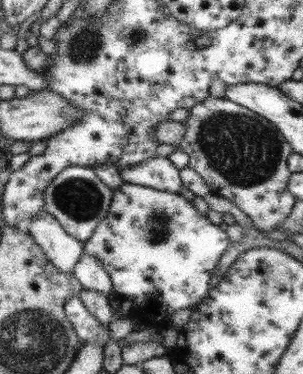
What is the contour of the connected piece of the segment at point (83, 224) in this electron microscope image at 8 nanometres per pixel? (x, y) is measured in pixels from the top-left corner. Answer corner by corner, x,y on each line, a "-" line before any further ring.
70,166
63,169
43,192
43,209
49,217
57,220
63,231
84,242
98,223
106,216
113,193
95,176
90,168

